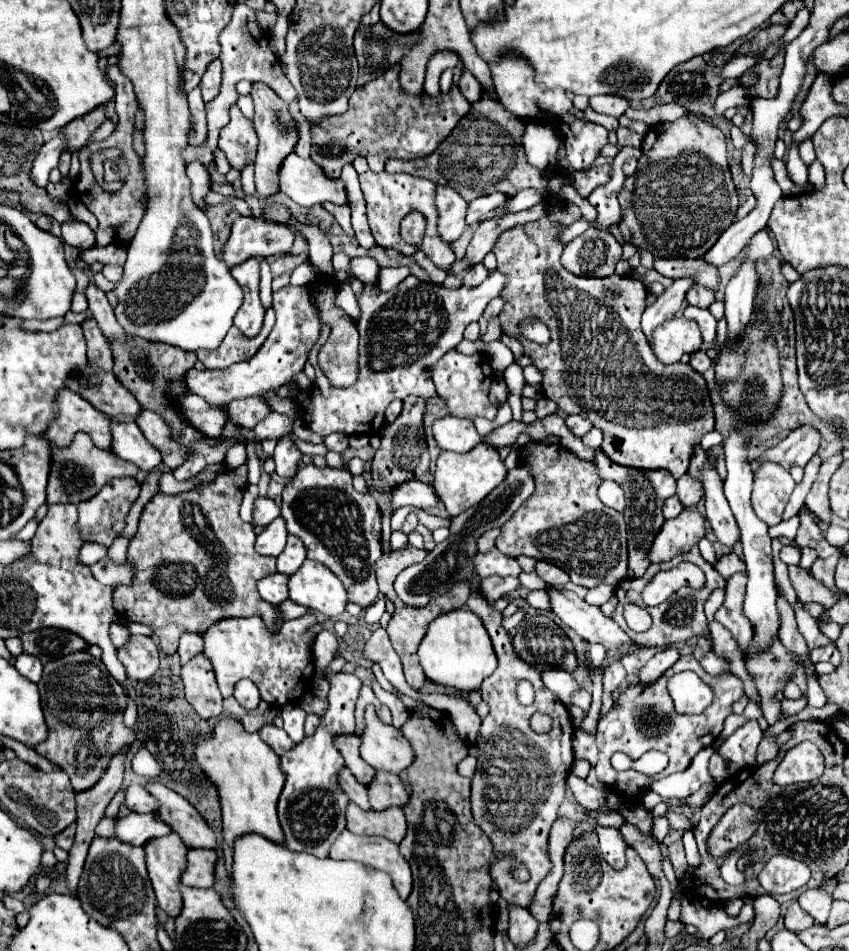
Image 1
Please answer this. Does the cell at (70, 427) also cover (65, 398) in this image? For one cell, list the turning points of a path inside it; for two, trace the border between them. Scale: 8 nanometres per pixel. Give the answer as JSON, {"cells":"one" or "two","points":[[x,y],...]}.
{"cells":"one","points":[[71,413]]}

